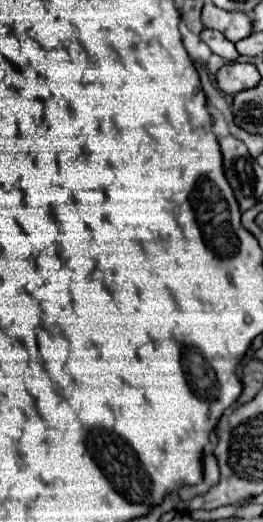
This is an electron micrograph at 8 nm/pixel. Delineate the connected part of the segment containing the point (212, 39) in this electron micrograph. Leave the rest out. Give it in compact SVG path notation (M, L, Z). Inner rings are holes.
M203 29L203 31L199 33L199 39L201 39L203 43L207 43L207 47L209 47L215 55L223 57L225 61L231 61L231 63L237 61L239 53L237 53L237 49L235 49L235 43L229 43L229 41L223 37L223 33L211 31L211 29Z

